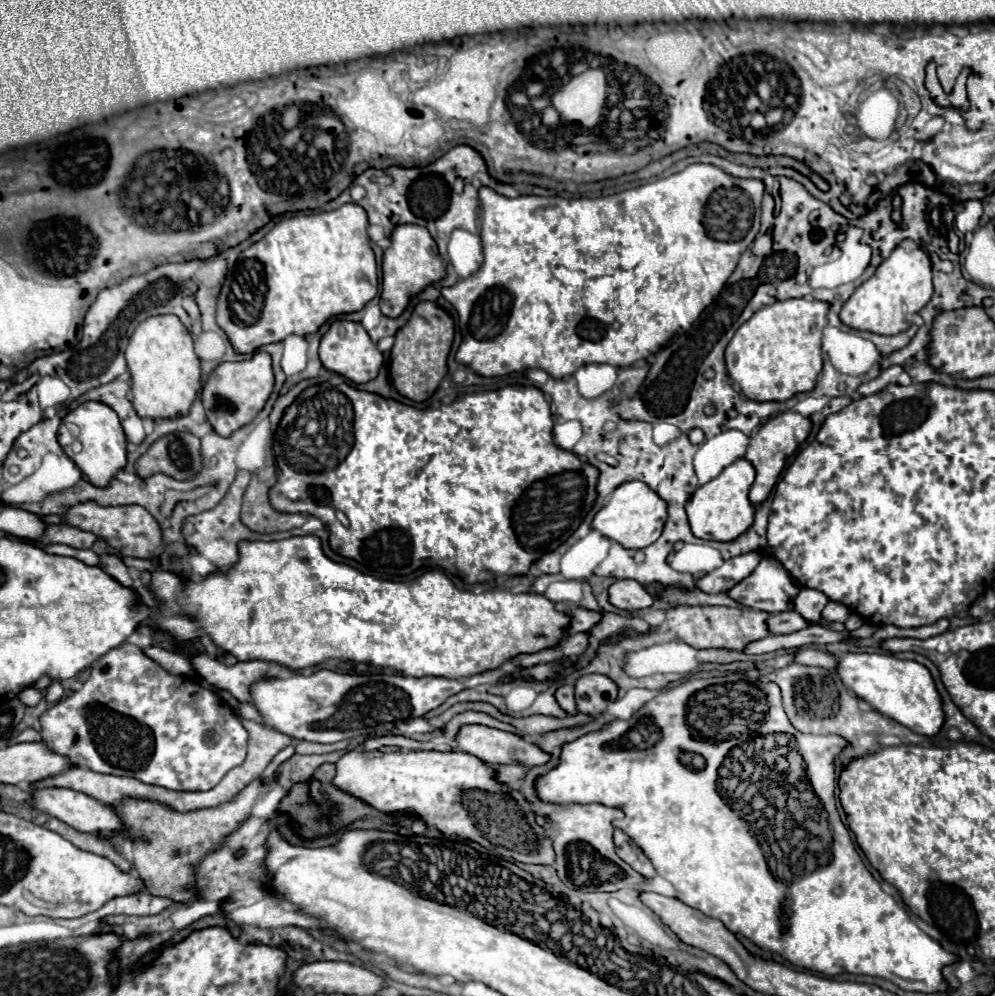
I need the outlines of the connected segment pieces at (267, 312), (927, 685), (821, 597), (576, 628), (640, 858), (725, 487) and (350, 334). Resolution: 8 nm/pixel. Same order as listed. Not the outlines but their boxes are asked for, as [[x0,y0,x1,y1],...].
[[216,203,378,355],[838,653,946,737],[792,587,828,625],[556,603,602,633],[614,829,656,877],[686,459,754,541],[320,319,384,385]]

